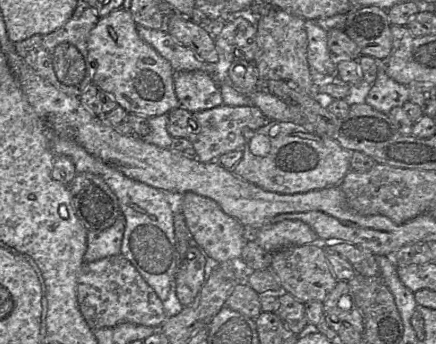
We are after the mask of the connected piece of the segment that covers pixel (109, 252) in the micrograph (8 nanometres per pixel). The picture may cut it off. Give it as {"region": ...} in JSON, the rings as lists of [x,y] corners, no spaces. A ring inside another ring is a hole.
{"region":[[[122,215],[117,218],[111,227],[105,230],[88,231],[84,261],[92,262],[105,257],[119,255],[124,231],[125,220]]]}

